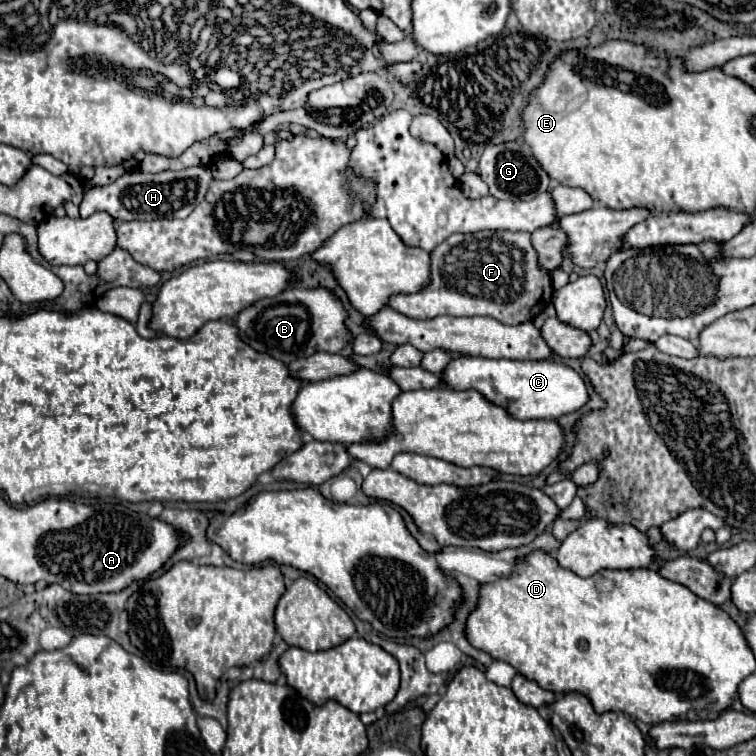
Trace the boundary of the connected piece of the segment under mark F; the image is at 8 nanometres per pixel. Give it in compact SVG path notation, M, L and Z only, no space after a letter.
M481 230L477 234L451 234L431 252L431 284L417 294L391 296L389 306L409 318L437 316L491 316L503 324L521 324L543 312L553 286L547 270L537 266L529 232Z

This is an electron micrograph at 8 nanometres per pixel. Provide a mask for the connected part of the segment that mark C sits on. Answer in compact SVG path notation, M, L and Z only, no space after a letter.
M461 356L453 358L441 376L447 386L455 390L477 390L493 404L507 408L509 414L519 420L561 418L565 414L581 410L589 402L585 380L573 368L551 360L519 362Z

